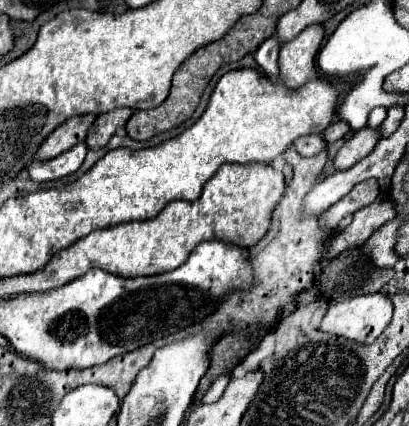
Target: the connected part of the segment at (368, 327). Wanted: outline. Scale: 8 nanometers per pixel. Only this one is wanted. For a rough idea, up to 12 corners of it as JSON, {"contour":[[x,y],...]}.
{"contour":[[380,292],[332,304],[320,330],[372,344],[392,320]]}

